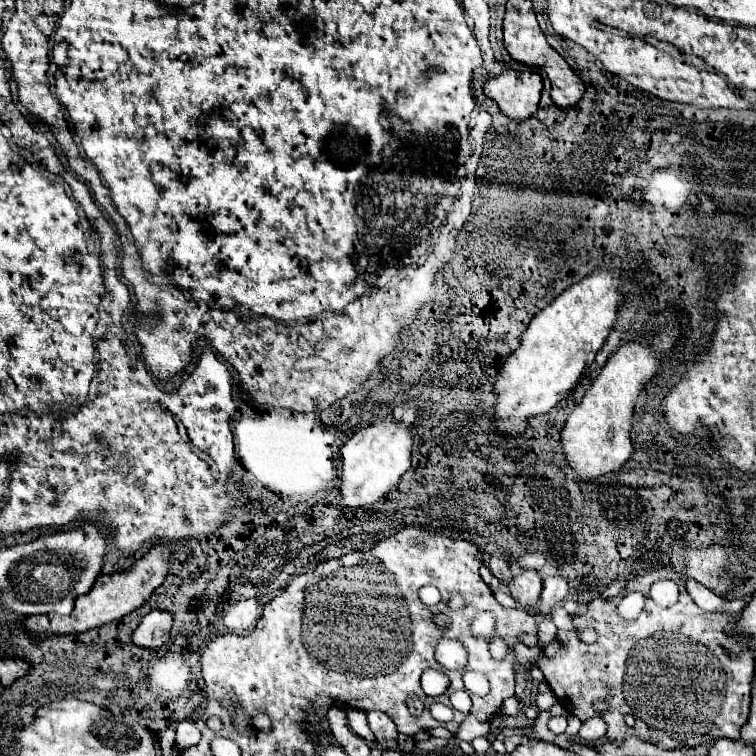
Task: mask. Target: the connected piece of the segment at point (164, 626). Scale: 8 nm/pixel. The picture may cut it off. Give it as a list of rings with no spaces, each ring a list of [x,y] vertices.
[[[152,610],[144,616],[144,622],[140,622],[132,638],[138,646],[142,644],[144,648],[158,648],[168,640],[170,628],[172,628],[172,614],[164,610]]]

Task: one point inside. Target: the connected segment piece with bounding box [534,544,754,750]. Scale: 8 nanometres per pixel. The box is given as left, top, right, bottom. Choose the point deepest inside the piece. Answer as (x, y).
(679, 679)

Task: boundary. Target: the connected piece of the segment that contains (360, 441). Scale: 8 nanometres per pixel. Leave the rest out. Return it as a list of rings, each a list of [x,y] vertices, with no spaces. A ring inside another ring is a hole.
[[[384,416],[358,430],[348,442],[348,452],[342,452],[342,478],[340,478],[340,502],[348,508],[364,508],[384,498],[406,472],[412,450],[412,430],[396,422],[392,416]]]

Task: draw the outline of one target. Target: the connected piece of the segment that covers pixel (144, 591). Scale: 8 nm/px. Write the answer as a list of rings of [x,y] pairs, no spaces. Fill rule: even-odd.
[[[162,544],[154,546],[148,550],[148,554],[144,554],[140,560],[136,560],[134,566],[130,566],[124,572],[116,572],[116,574],[100,574],[94,588],[76,598],[76,606],[72,610],[70,616],[58,616],[58,614],[42,614],[42,616],[28,616],[24,626],[30,634],[34,636],[46,636],[46,634],[76,634],[76,632],[86,632],[90,628],[98,628],[104,626],[106,622],[118,620],[124,614],[140,608],[144,604],[144,600],[148,600],[148,596],[164,582],[164,578],[168,576],[168,564],[172,562],[172,552],[168,552],[168,548],[164,548]]]

